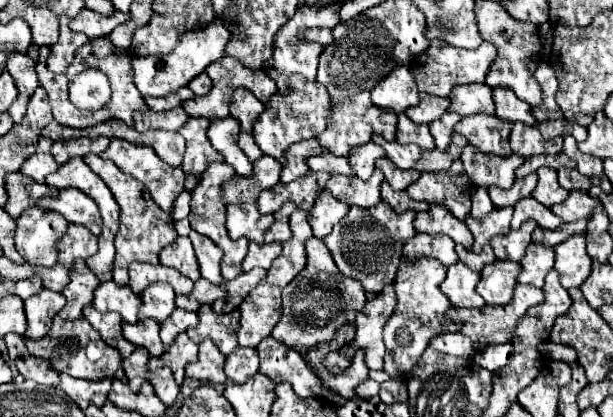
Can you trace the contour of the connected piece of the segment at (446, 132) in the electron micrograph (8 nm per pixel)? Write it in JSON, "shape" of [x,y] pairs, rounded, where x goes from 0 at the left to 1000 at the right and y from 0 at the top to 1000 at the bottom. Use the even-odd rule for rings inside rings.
{"shape":[[[726,269],[713,293],[700,297],[700,312],[710,331],[710,350],[713,360],[729,360],[736,345],[736,326],[739,326],[739,302],[752,288],[749,273],[739,269]]]}

